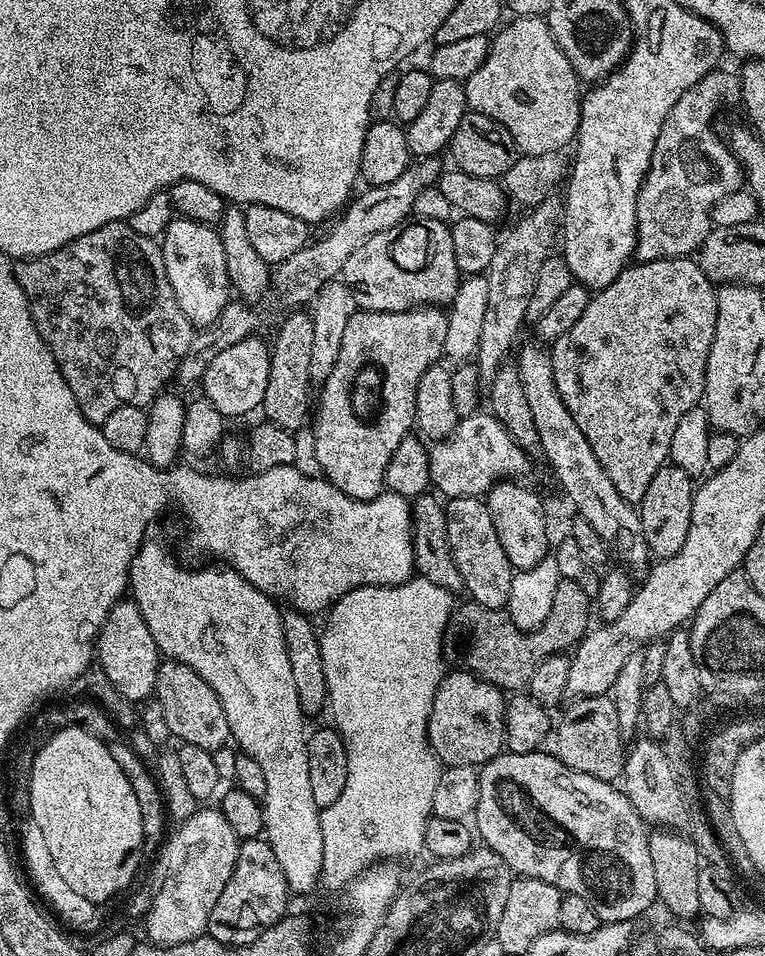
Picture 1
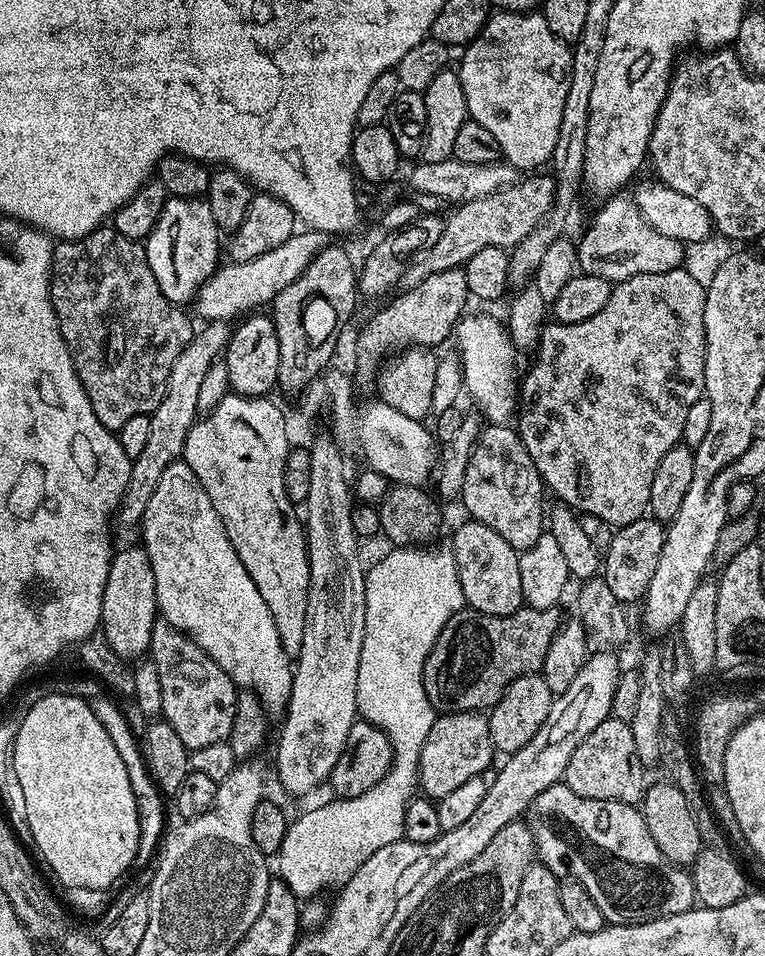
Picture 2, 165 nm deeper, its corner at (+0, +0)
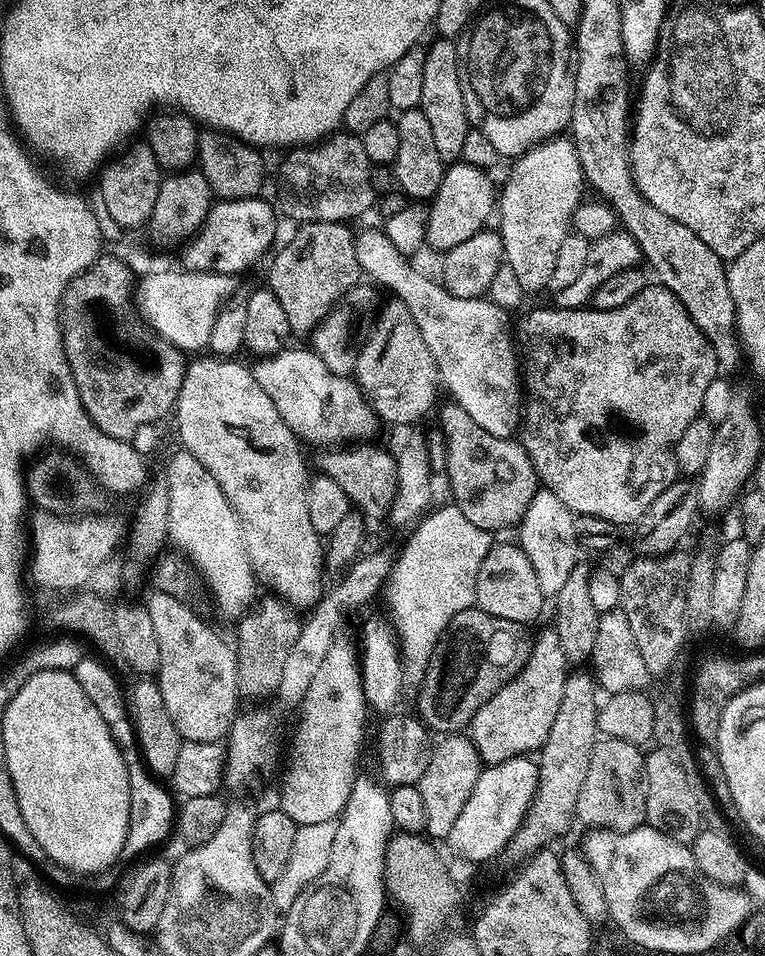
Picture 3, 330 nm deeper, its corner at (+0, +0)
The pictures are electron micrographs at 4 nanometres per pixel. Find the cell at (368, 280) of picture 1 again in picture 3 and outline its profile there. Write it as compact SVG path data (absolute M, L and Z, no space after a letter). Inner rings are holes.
M452 162L445 167L444 177L438 186L438 190L432 195L426 211L428 220L424 224L424 235L426 237L427 247L437 248L440 254L449 252L458 242L466 242L474 233L481 231L488 220L488 215L494 212L494 188L488 185L489 173L483 168L475 168L463 162Z

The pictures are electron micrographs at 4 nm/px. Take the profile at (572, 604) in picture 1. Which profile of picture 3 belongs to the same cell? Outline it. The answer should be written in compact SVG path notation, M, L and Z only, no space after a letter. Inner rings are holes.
M475 606L453 612L422 668L424 677L415 709L419 719L433 733L459 733L501 683L517 671L530 644L528 630L510 618L494 618L494 614L486 614Z

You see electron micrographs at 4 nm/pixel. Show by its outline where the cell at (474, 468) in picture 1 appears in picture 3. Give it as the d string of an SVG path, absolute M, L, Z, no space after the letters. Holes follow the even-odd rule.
M285 346L272 356L259 357L255 363L251 370L258 386L266 390L270 402L274 402L278 414L282 414L282 422L286 422L286 426L290 426L292 433L305 445L340 446L347 441L344 440L347 436L360 442L378 425L378 417L355 379L339 376L334 374L334 370L327 369L311 347Z

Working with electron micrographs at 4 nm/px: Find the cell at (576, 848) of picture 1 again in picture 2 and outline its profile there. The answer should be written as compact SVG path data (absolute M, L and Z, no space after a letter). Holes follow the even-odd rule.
M561 782L550 786L546 790L542 790L542 794L538 794L538 796L534 798L532 804L529 805L526 811L526 823L536 843L536 856L538 857L539 863L548 867L558 878L577 880L582 886L586 886L590 898L594 898L594 902L598 902L598 910L602 910L602 914L608 924L641 924L647 920L662 918L670 914L682 914L686 910L693 908L697 903L696 891L694 890L694 882L692 881L691 875L689 875L683 867L669 864L665 861L662 850L658 850L658 842L654 842L654 838L650 838L650 830L646 826L644 816L640 813L639 807L635 804L582 798L578 794L574 794L574 790L570 790L567 784Z

